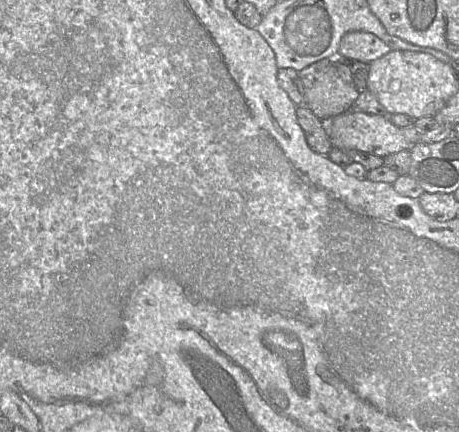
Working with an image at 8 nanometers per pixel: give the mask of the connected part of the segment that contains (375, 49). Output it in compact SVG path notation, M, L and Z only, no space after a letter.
M346 33L339 46L339 57L370 63L391 51L391 48L372 33Z

